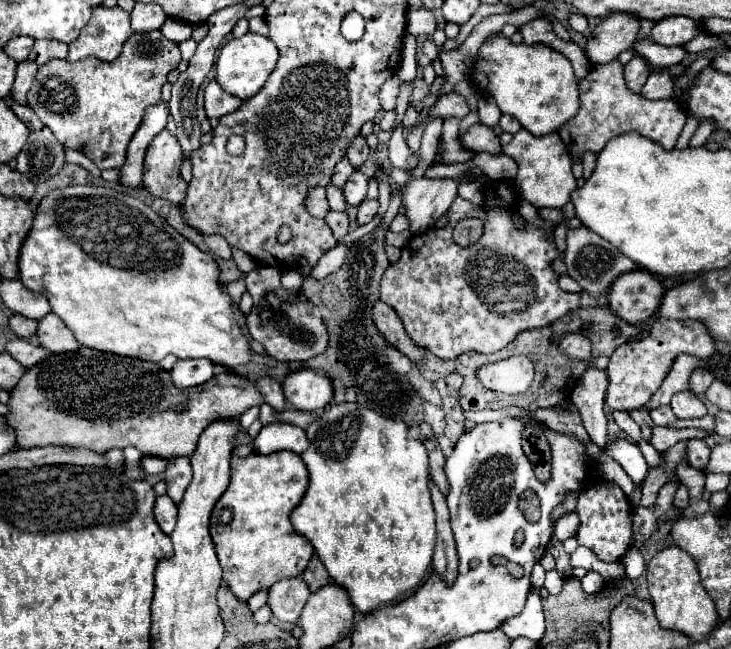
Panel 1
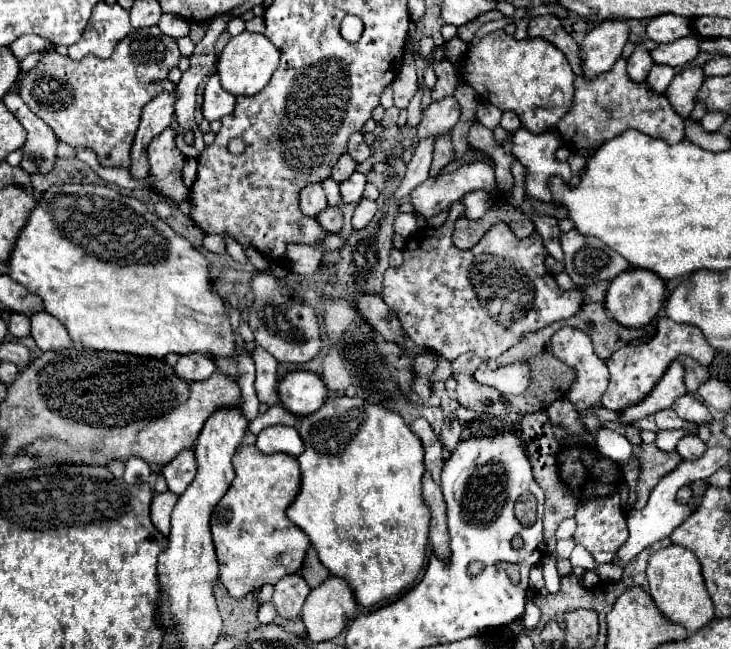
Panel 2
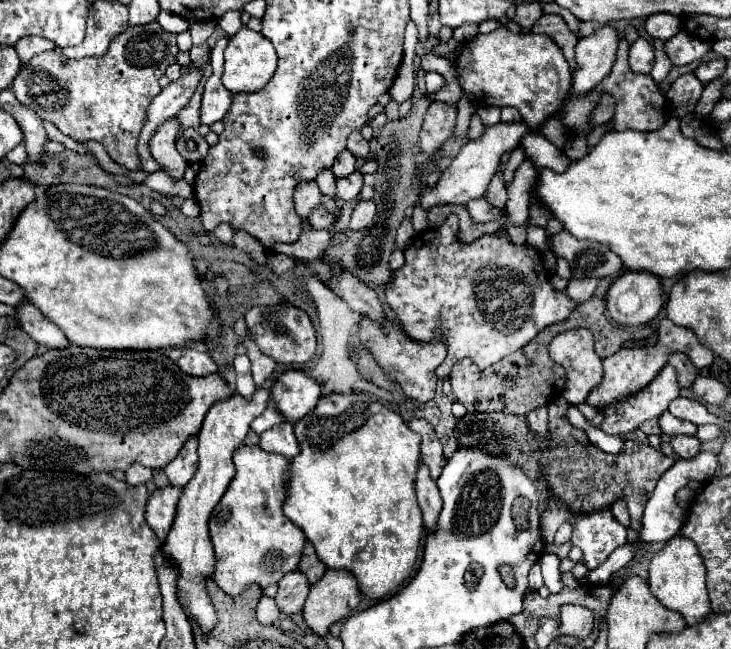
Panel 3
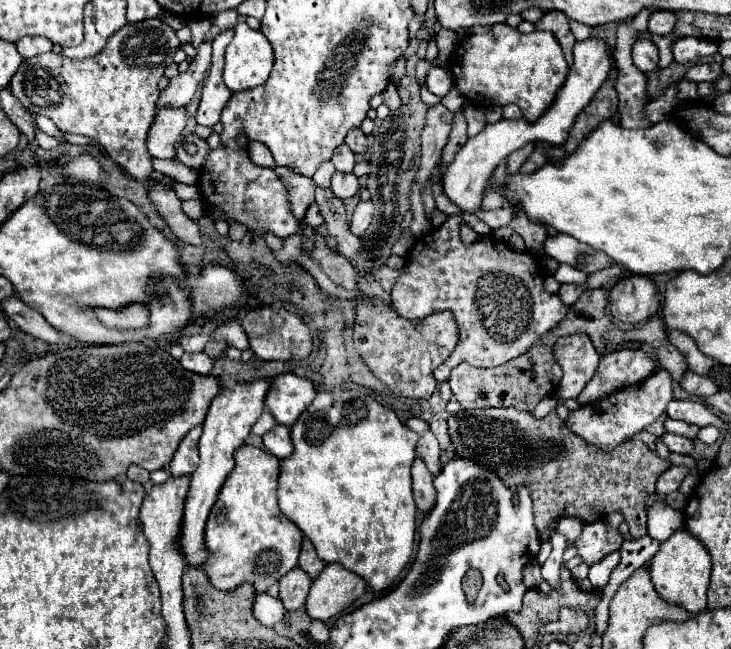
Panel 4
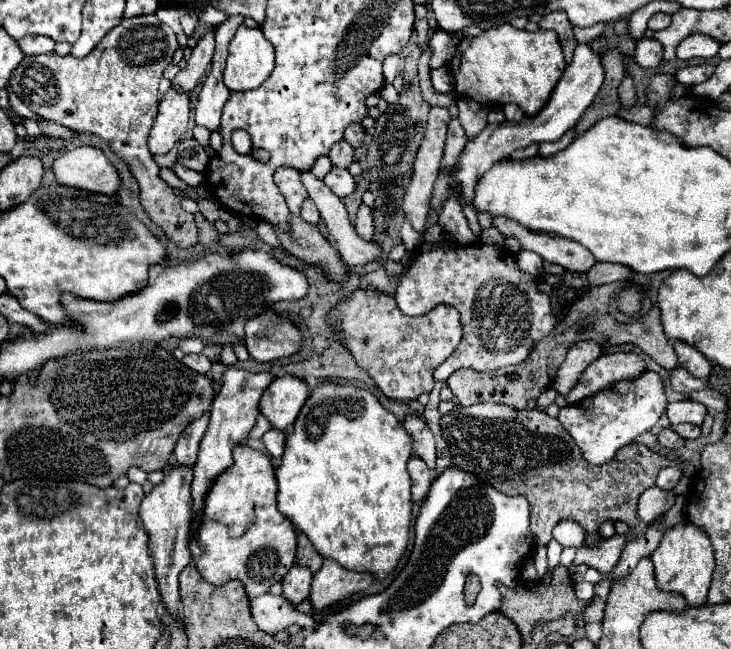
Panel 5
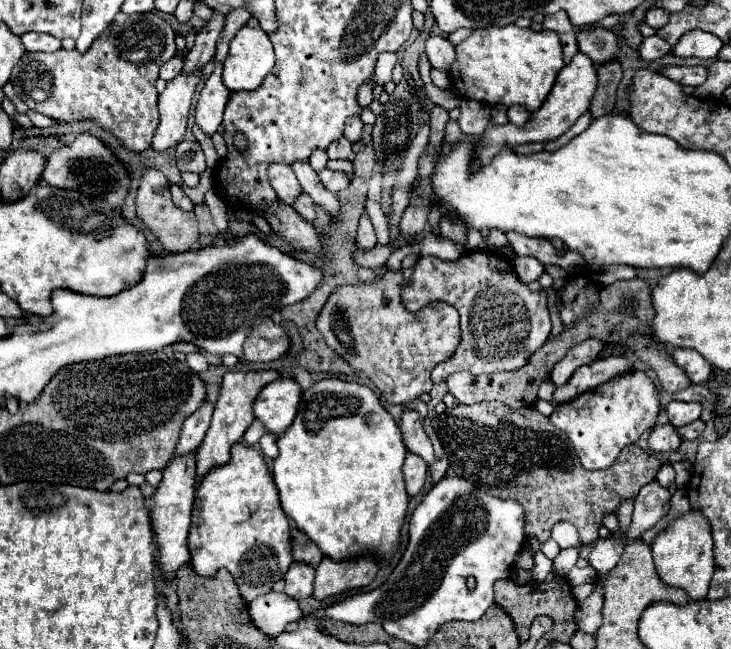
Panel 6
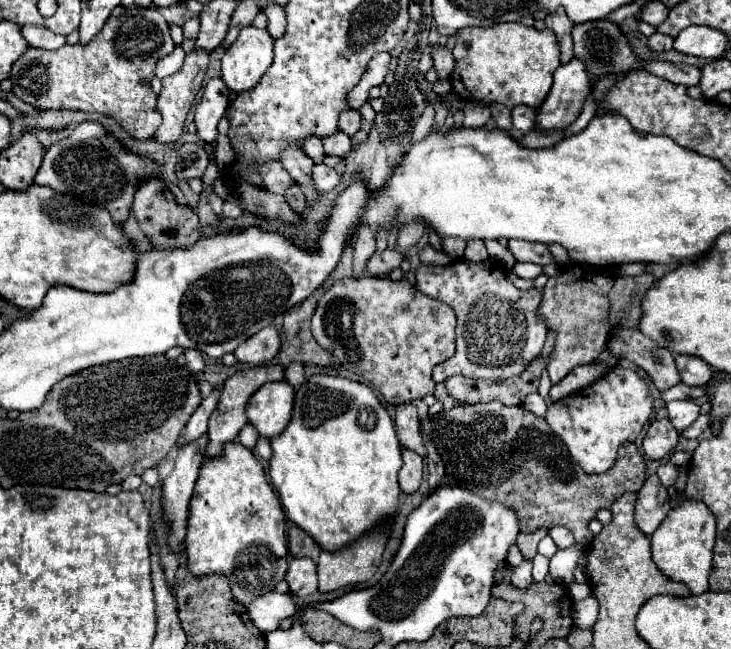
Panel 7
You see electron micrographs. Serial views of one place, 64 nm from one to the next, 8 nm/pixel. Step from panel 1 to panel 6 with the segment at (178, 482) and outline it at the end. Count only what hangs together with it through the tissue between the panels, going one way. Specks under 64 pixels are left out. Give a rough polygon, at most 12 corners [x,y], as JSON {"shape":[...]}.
{"shape":[[206,400],[182,426],[176,454],[194,452],[210,426]]}

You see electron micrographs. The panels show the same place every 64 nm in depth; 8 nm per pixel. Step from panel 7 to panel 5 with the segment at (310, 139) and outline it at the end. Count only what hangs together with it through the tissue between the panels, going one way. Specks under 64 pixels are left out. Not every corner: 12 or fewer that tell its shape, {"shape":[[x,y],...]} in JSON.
{"shape":[[328,156],[316,158],[312,174],[324,178],[332,170],[332,162]]}

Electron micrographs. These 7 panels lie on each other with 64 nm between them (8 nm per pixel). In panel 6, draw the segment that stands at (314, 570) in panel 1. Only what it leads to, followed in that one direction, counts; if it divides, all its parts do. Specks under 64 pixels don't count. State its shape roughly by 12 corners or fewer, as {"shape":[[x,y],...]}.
{"shape":[[298,528],[292,530],[296,562],[318,566],[320,548]]}

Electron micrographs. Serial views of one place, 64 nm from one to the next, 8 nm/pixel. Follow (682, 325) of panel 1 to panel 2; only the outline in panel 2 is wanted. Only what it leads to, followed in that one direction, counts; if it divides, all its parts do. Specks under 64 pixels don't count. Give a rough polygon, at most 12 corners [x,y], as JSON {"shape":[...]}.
{"shape":[[660,318],[650,342],[606,360],[600,400],[624,410],[652,391],[680,354],[708,366],[714,348],[696,326]]}

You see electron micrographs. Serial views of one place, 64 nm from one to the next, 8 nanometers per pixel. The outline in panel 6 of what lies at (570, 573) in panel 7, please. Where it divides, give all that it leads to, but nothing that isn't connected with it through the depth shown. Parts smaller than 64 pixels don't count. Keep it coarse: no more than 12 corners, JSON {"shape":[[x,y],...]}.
{"shape":[[580,548],[560,550],[554,558],[554,572],[568,578],[576,566]]}

